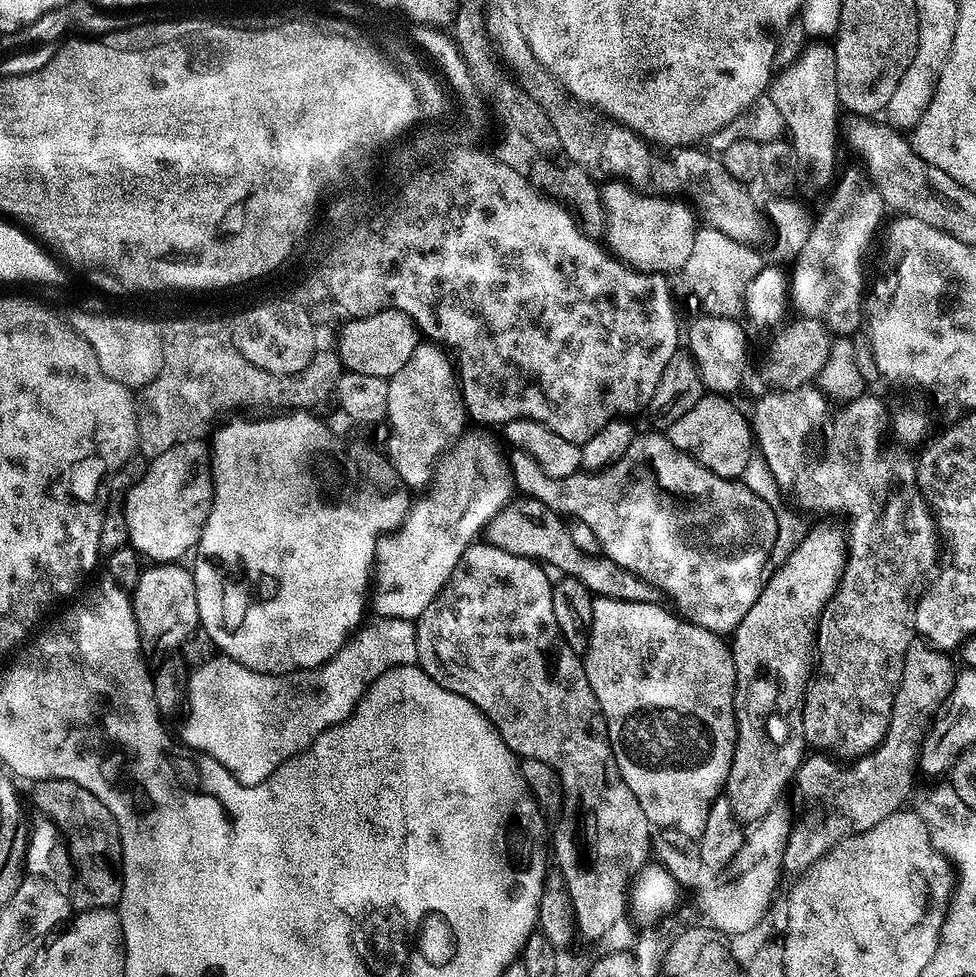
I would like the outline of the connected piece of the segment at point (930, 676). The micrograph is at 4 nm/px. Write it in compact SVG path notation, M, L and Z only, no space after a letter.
M923 639L912 641L906 654L906 662L902 670L902 678L896 686L896 697L890 714L890 726L886 730L886 738L873 751L859 757L848 768L836 768L837 761L824 754L812 754L805 759L796 771L794 784L800 787L800 796L804 799L804 817L795 821L792 833L784 851L784 872L802 874L818 858L824 856L839 840L853 836L858 832L865 832L870 826L882 822L882 818L890 818L890 814L901 811L904 804L913 795L912 783L918 777L920 762L920 744L924 736L932 727L933 720L943 709L948 695L952 692L952 685L956 682L957 669L952 669L952 660L939 647L929 646Z

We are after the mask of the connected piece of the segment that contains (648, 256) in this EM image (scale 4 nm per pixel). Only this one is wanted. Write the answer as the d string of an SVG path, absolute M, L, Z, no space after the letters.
M607 181L601 187L601 196L607 214L604 242L617 259L639 272L660 275L687 267L698 227L697 217L687 203L646 195L624 181Z

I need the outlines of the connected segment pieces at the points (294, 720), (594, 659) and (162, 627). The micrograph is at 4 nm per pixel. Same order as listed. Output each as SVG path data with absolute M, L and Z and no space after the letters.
M387 618L373 621L373 624L365 623L348 643L340 647L338 654L316 668L309 668L307 672L284 672L280 676L255 672L223 654L217 654L210 662L191 669L188 703L183 717L183 743L214 758L238 783L246 786L261 784L274 774L274 770L278 770L278 766L282 766L282 762L305 752L318 734L351 716L364 692L378 677L386 674L386 670L397 668L400 664L416 664L418 642L413 621Z
M597 596L592 602L592 629L588 635L588 646L582 653L586 678L590 678L590 690L594 690L594 698L598 698L598 706L606 718L610 746L614 750L614 762L618 762L618 770L630 786L634 798L642 806L649 824L657 829L672 829L699 841L702 830L706 830L706 814L710 814L710 806L721 799L724 784L730 774L730 762L736 749L736 711L734 710L734 694L736 693L736 671L729 641L719 632L711 632L690 620L681 618L671 607L663 608L663 603L622 602L614 598Z
M156 562L151 566L145 567L140 573L136 587L131 589L132 609L134 610L134 618L138 622L138 634L140 635L140 649L144 651L144 659L149 662L159 662L165 656L179 653L180 647L186 642L186 638L190 638L190 634L194 634L200 628L200 615L198 614L198 598L196 597L196 587L194 586L194 578L189 569L184 569L185 565L180 562Z

